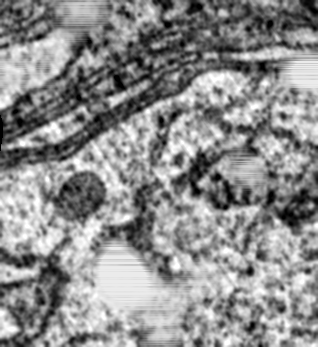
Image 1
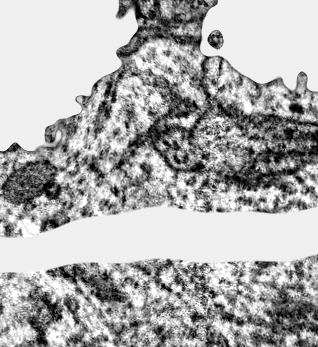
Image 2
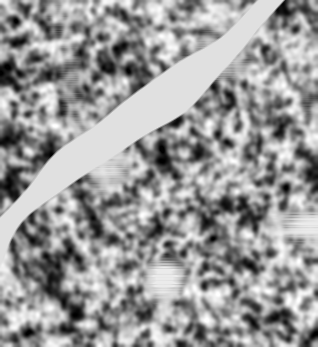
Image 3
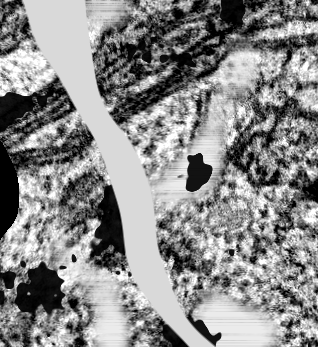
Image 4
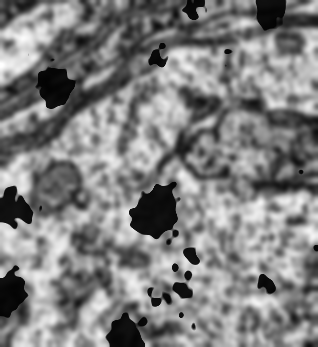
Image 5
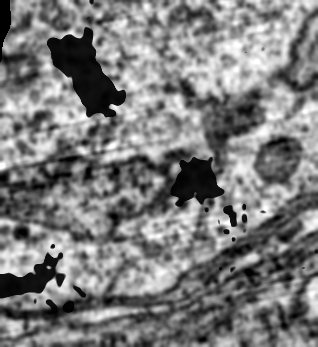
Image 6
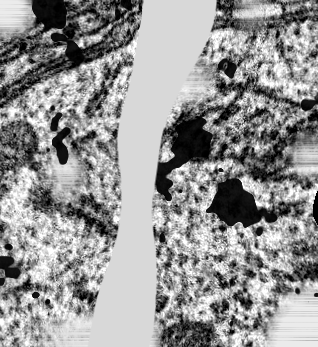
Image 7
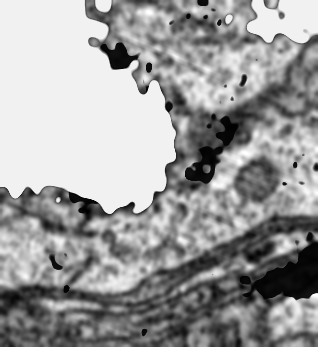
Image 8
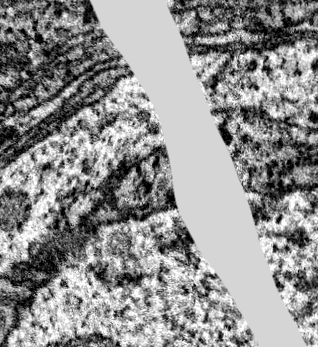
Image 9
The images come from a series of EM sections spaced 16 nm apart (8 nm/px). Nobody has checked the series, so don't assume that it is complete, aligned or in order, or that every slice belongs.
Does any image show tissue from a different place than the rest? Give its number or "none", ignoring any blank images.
3

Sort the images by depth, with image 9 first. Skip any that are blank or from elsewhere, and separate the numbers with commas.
9, 8, 6, 1, 7, 4, 2, 5

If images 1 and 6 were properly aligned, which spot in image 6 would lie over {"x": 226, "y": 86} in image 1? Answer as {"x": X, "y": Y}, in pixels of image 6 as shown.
{"x": 141, "y": 279}

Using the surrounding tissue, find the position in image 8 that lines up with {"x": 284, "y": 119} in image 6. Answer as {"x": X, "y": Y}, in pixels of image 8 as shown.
{"x": 270, "y": 141}

